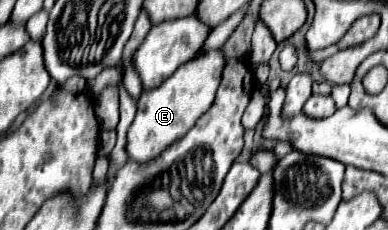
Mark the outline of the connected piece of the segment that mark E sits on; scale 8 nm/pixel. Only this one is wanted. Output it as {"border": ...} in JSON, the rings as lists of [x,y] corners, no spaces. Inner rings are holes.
{"border":[[[220,50],[200,52],[190,62],[186,62],[186,66],[180,66],[166,82],[162,82],[162,86],[142,92],[138,100],[136,118],[128,130],[128,158],[132,162],[146,164],[154,160],[158,154],[162,154],[162,150],[166,150],[172,142],[182,138],[196,124],[196,120],[210,108],[216,88],[220,84],[222,68],[224,58]]]}

